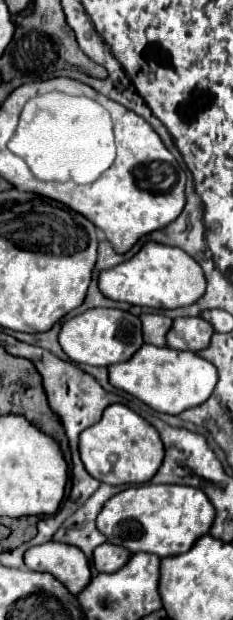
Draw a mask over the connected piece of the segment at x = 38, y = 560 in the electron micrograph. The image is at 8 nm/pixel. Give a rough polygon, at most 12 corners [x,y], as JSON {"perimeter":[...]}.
{"perimeter":[[35,545],[31,571],[47,571],[77,595],[91,579],[79,547]]}

